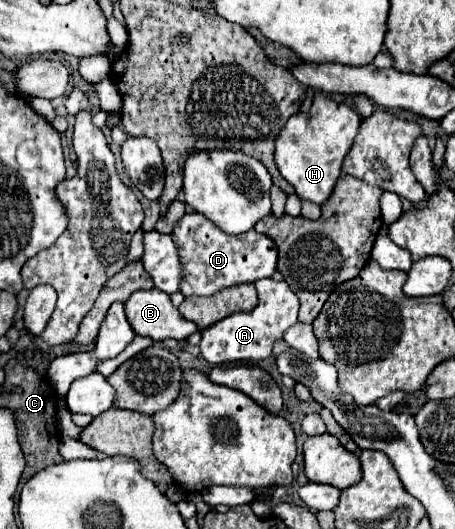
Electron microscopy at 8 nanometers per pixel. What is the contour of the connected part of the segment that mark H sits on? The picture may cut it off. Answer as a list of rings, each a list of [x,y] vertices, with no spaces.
[[[325,94],[315,96],[307,114],[297,112],[287,120],[285,128],[277,134],[275,140],[275,164],[301,200],[309,200],[317,206],[321,206],[323,200],[329,200],[341,174],[341,164],[357,136],[359,124],[361,118],[353,108],[343,102],[335,102]]]

